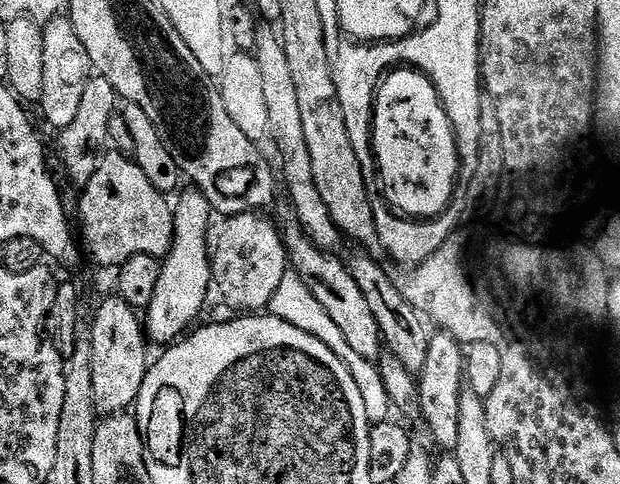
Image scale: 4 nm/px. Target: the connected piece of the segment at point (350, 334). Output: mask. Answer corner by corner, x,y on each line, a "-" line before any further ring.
292,222
288,232
292,237
287,237
286,247
291,267
310,286
313,297
322,302
322,310
334,318
338,330
342,330
342,338
350,342
362,358
376,362
382,355
382,337
380,327
370,310
370,302
362,298
362,290
358,290
358,282
348,273
347,263
343,259
339,260
339,255
323,252
322,249
312,240
304,235
299,223

